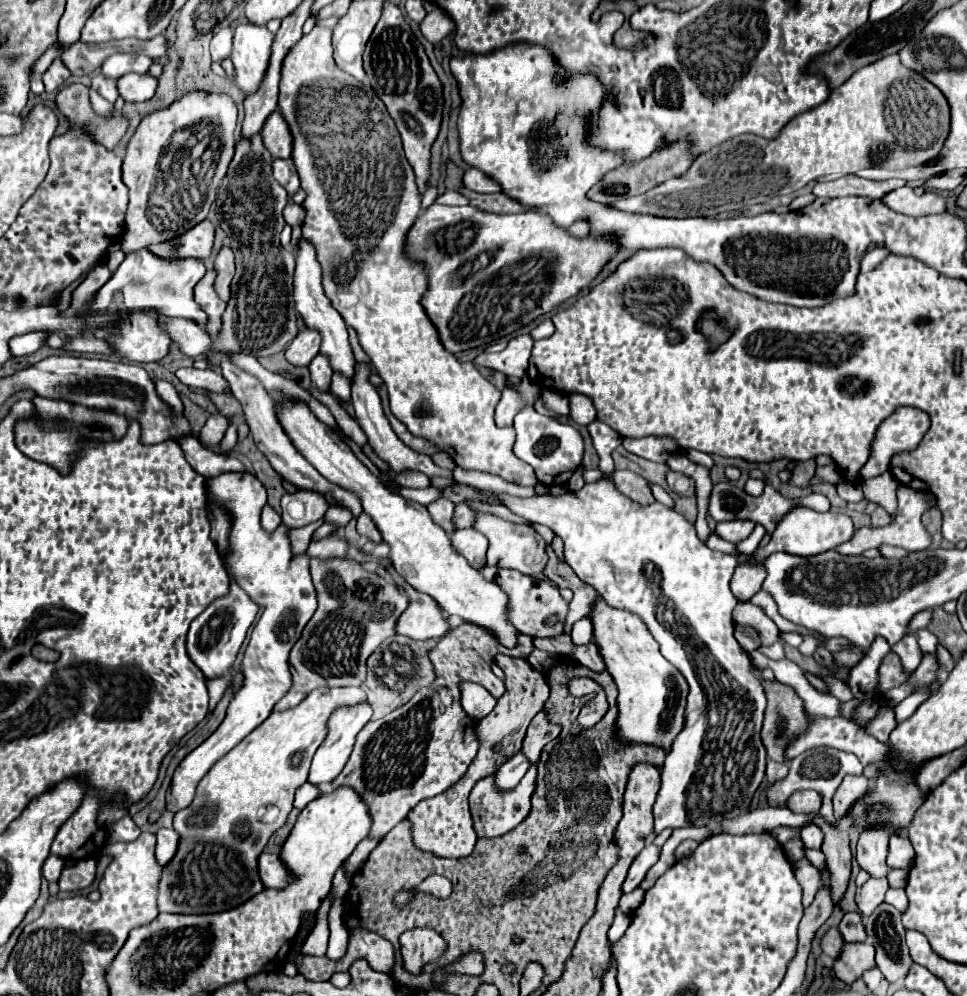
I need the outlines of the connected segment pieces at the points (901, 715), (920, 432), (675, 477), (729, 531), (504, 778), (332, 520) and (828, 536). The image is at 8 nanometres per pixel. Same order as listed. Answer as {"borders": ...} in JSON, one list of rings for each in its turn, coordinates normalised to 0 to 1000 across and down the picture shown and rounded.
{"borders":[[[[966,685],[960,695],[945,695],[945,697],[941,697],[937,703],[933,703],[933,705],[925,711],[925,715],[927,715],[927,725],[931,727],[931,725],[935,725],[937,721],[941,721],[941,719],[947,715],[947,711],[962,699],[962,695],[968,695],[968,693],[970,693],[970,689],[972,689],[972,685]]],[[[927,410],[910,428],[900,446],[900,462],[891,468],[891,482],[904,480],[920,470],[920,458],[947,450],[962,430],[962,418],[949,410]]],[[[691,474],[689,482],[691,482],[693,492],[699,494],[701,498],[720,498],[720,488],[718,488],[716,480],[701,476],[701,474]]],[[[745,524],[740,528],[740,536],[759,546],[771,542],[778,532],[780,532],[780,524]]],[[[536,755],[527,763],[523,763],[523,767],[519,767],[519,771],[515,771],[515,775],[511,775],[515,793],[523,795],[527,791],[534,791],[536,785],[540,783],[540,779],[544,777],[546,769],[548,769],[548,763],[540,755]]],[[[341,508],[339,514],[337,514],[337,518],[335,518],[335,524],[347,528],[347,534],[345,536],[350,536],[350,532],[356,530],[362,522],[364,522],[362,514],[358,510],[352,510],[352,508]]],[[[821,508],[817,514],[813,514],[809,518],[809,522],[805,524],[805,528],[800,530],[800,534],[796,536],[796,544],[782,552],[780,558],[784,560],[792,560],[794,556],[798,554],[819,554],[819,556],[825,556],[825,558],[840,558],[840,556],[848,556],[852,552],[860,552],[865,550],[867,546],[875,544],[883,534],[883,528],[881,528],[881,522],[875,518],[875,516],[865,516],[859,513],[842,514],[838,510],[829,510],[829,508]]]]}

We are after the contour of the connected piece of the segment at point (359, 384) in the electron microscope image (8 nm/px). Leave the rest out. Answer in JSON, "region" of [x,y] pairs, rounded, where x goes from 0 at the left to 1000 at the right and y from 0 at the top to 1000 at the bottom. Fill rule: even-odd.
{"region":[[[370,365],[370,376],[366,378],[366,386],[364,386],[364,408],[366,408],[368,422],[370,422],[372,430],[374,430],[376,436],[381,438],[383,450],[387,452],[387,456],[389,456],[393,462],[397,462],[397,464],[401,466],[401,470],[403,470],[407,476],[416,476],[416,474],[422,474],[422,472],[443,476],[445,472],[449,472],[449,464],[445,462],[445,458],[434,456],[434,454],[422,450],[422,448],[407,436],[407,432],[403,430],[401,420],[399,420],[397,414],[395,414],[393,398],[391,398],[391,394],[389,394],[389,390],[381,384],[381,378],[383,378],[383,376],[385,376],[385,371],[383,371],[378,365]]]}

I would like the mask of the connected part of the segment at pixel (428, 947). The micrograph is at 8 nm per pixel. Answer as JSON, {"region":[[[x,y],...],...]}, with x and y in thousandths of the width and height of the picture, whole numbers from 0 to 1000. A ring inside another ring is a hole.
{"region":[[[422,934],[414,940],[414,956],[420,976],[432,980],[436,972],[461,956],[461,944],[449,934]]]}

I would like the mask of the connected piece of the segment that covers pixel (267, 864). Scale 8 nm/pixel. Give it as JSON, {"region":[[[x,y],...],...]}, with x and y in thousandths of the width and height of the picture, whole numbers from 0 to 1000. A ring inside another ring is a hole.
{"region":[[[269,857],[267,878],[275,892],[294,892],[300,886],[300,878],[285,857]]]}

